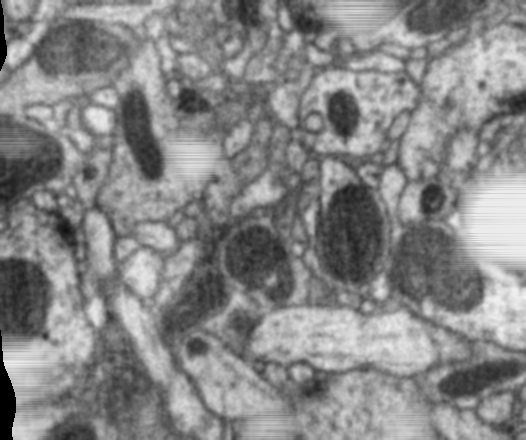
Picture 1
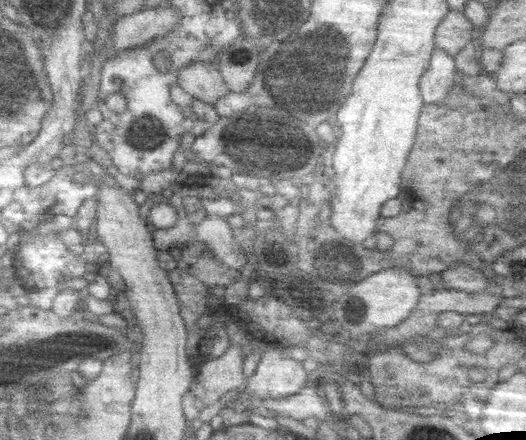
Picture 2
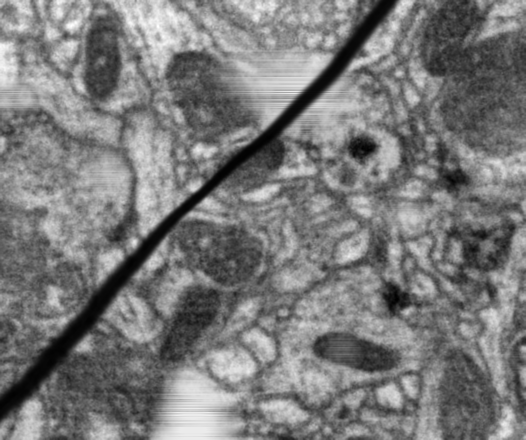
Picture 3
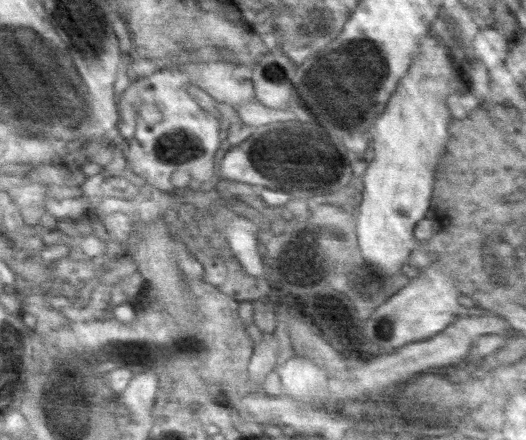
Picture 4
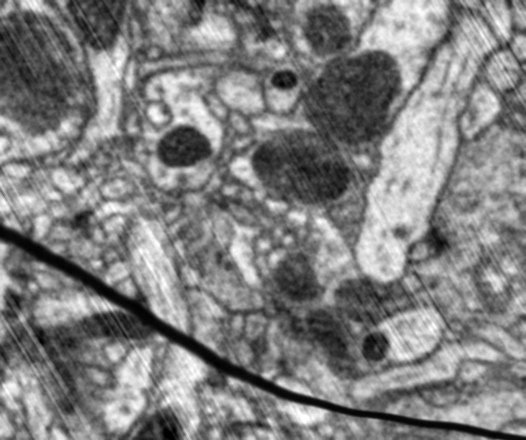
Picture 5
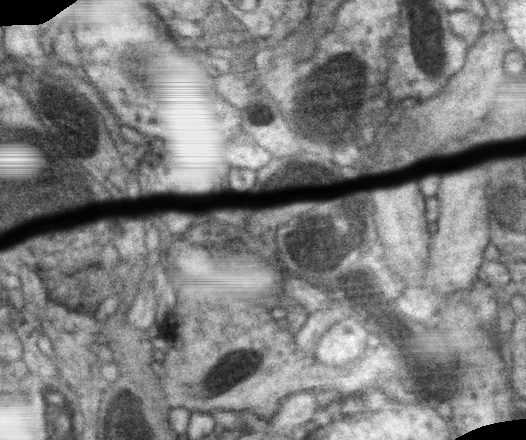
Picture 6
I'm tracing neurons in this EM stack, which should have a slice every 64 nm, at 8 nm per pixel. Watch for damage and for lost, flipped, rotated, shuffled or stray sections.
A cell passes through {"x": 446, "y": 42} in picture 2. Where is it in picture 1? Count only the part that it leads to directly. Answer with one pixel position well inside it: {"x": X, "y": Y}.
{"x": 495, "y": 409}

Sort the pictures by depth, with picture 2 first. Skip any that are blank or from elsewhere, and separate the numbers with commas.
2, 5, 4, 1, 3, 6

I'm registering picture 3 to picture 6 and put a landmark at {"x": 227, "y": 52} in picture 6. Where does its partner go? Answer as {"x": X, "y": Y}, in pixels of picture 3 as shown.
{"x": 304, "y": 32}

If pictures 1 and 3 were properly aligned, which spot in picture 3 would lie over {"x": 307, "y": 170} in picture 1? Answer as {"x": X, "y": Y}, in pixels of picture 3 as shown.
{"x": 305, "y": 190}

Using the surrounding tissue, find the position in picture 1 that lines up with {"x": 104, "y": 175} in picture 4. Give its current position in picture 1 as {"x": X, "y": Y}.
{"x": 305, "y": 47}

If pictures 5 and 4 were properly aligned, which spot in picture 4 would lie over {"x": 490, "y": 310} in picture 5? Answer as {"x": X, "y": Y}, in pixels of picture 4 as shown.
{"x": 497, "y": 280}

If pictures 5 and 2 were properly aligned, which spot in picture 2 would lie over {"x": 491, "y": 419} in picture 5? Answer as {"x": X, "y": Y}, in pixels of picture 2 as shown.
{"x": 480, "y": 370}

